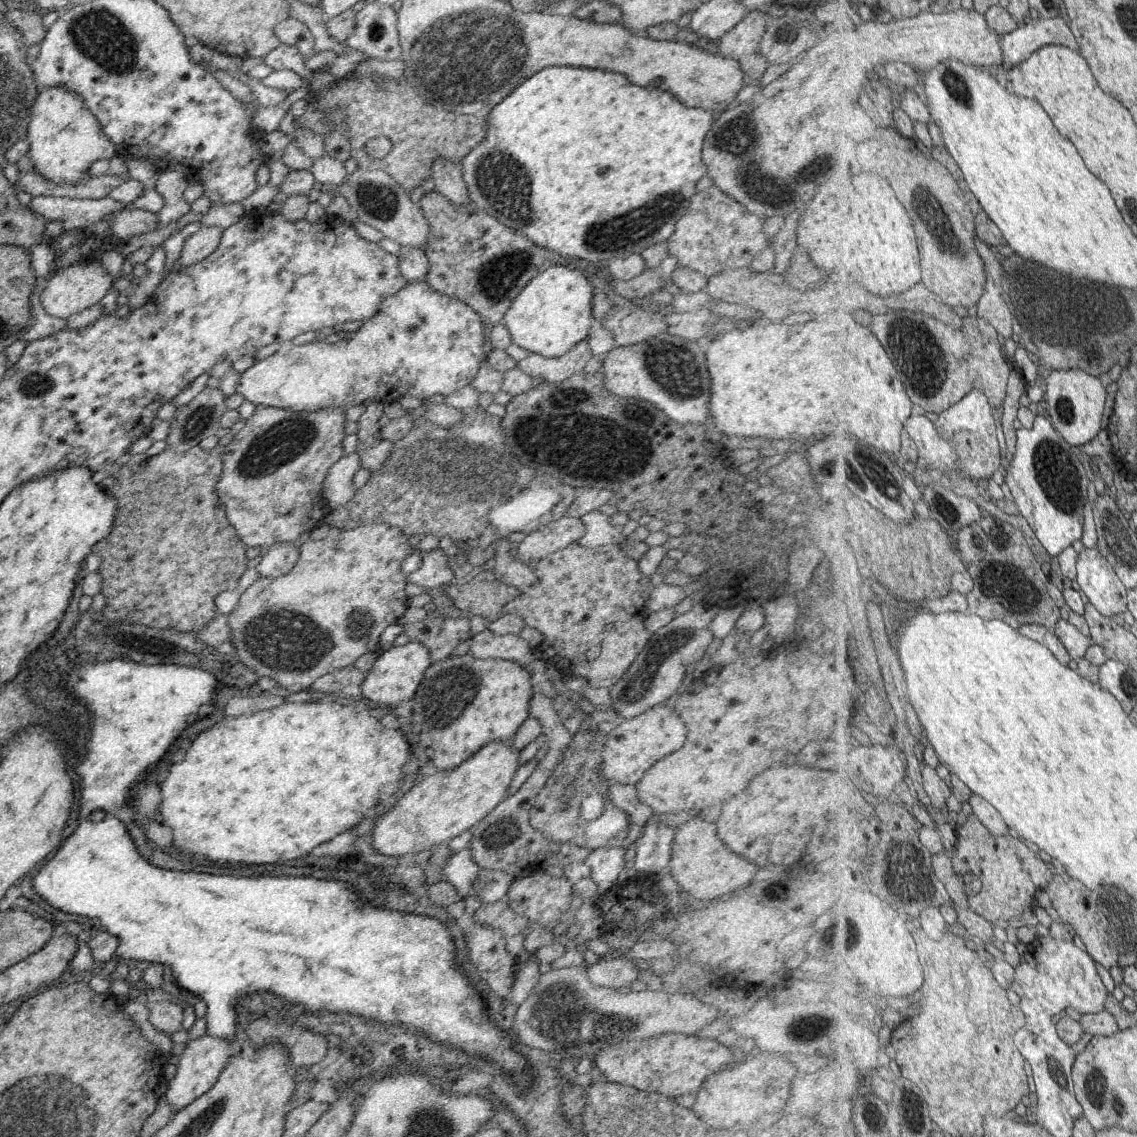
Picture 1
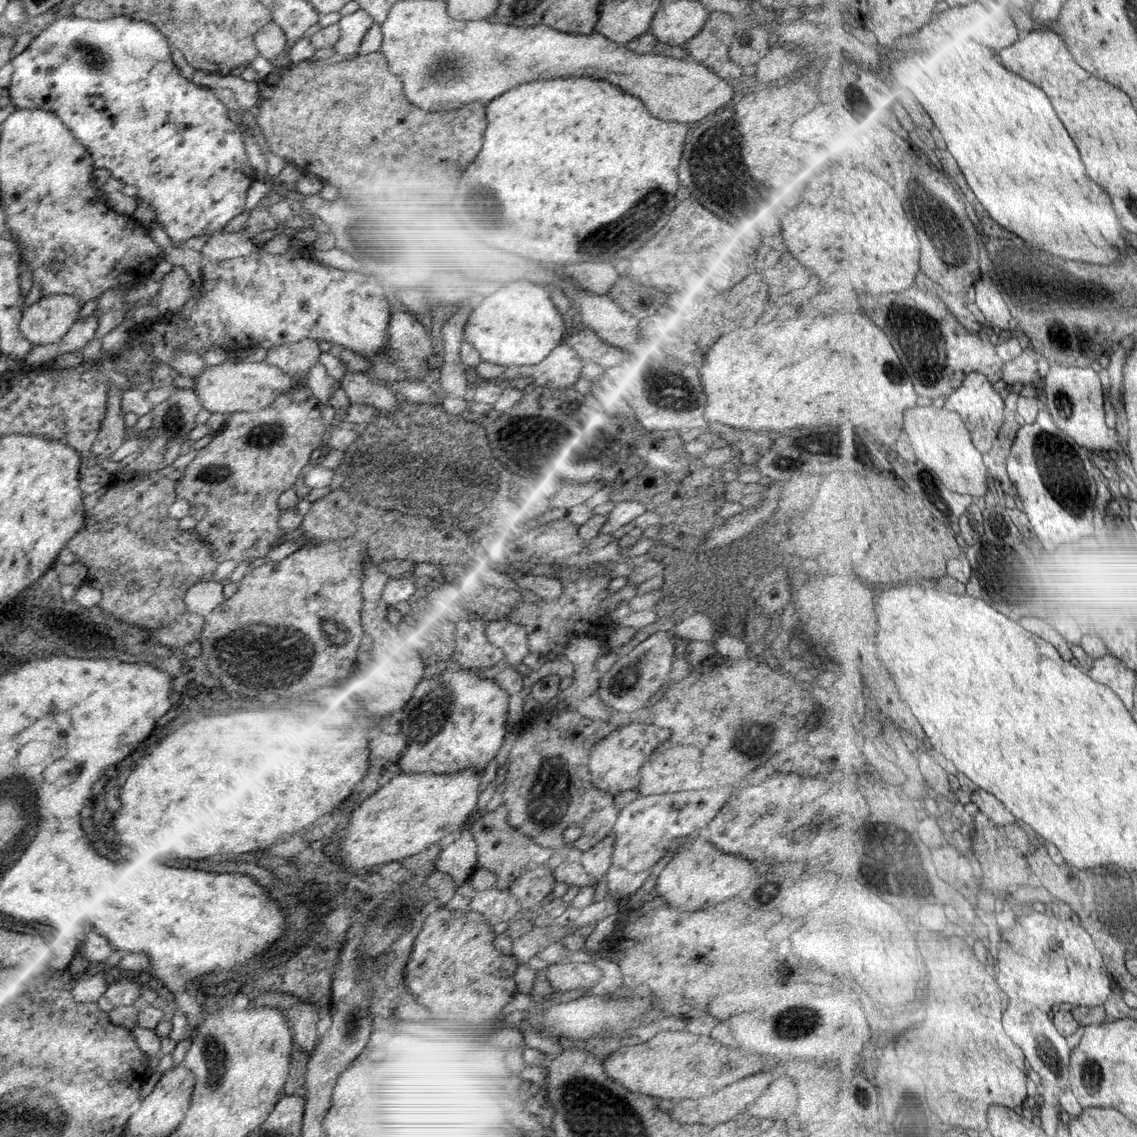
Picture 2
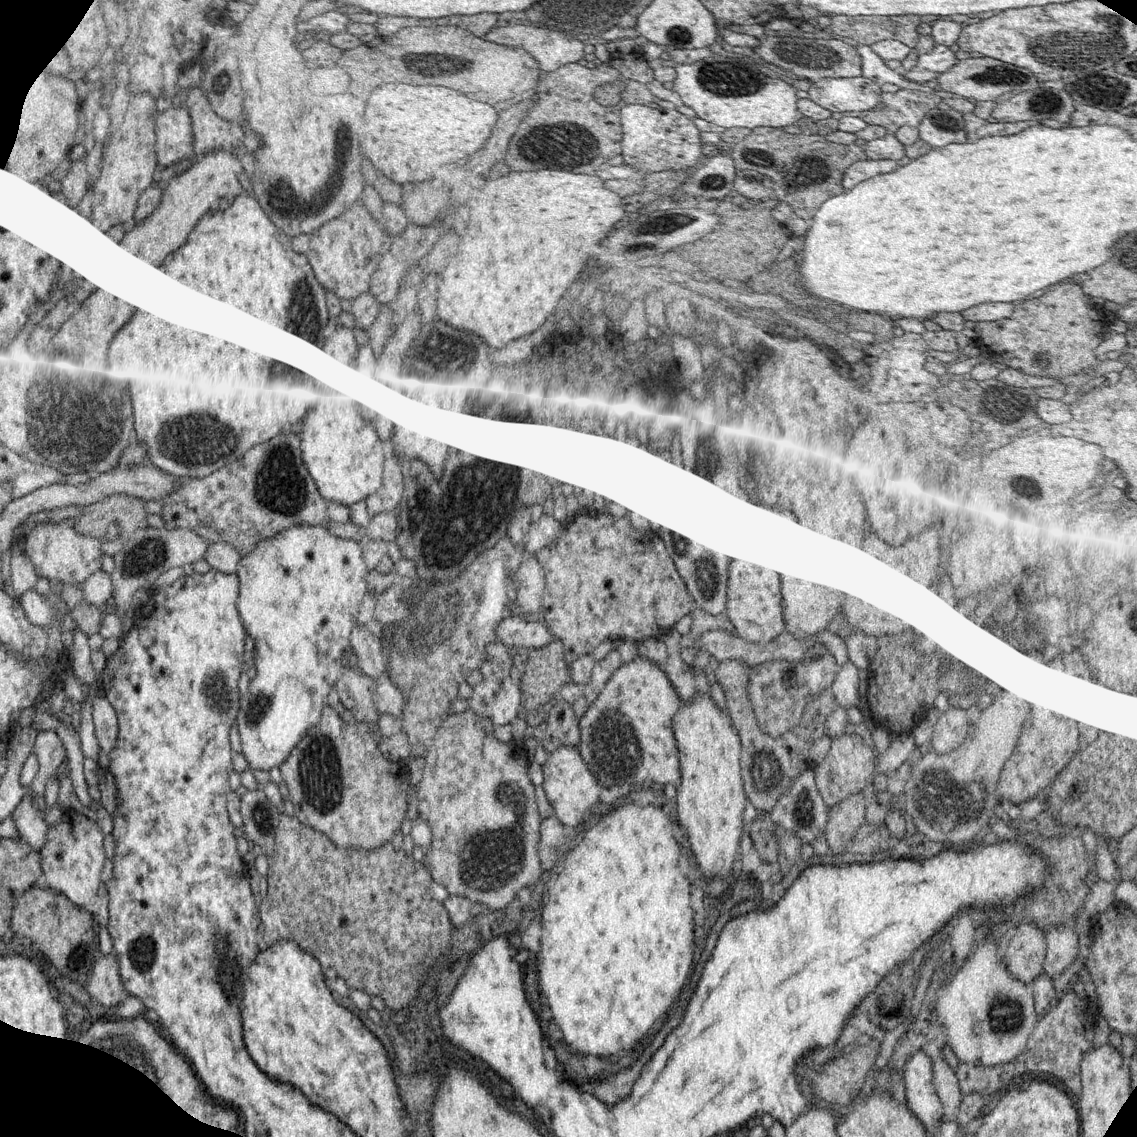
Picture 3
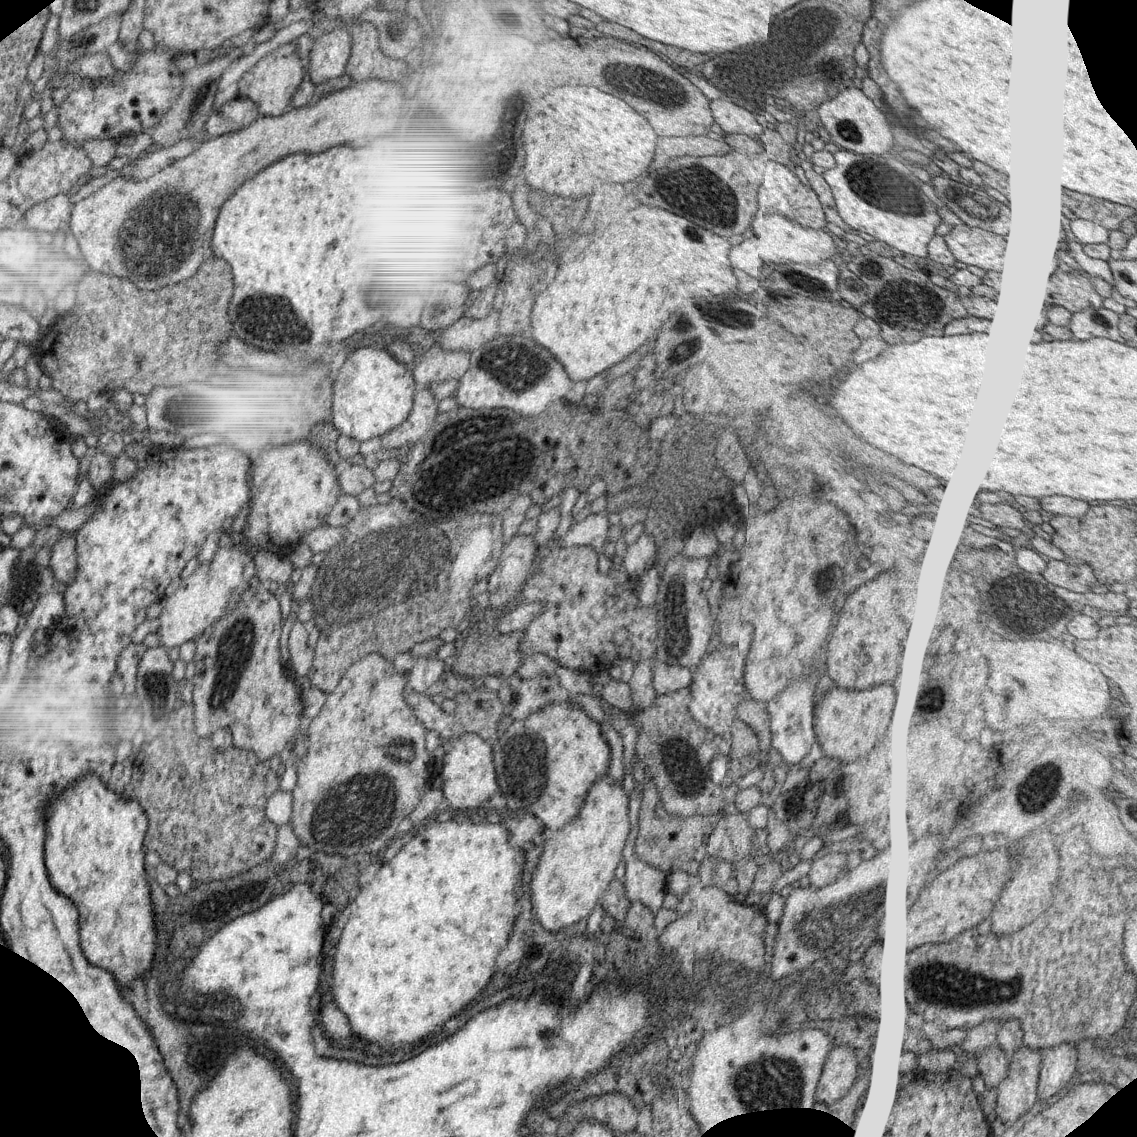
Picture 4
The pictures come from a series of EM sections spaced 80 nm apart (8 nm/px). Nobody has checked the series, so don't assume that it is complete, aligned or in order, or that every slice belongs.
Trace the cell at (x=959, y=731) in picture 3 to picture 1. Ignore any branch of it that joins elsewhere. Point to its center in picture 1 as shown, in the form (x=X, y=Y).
(x=622, y=973)

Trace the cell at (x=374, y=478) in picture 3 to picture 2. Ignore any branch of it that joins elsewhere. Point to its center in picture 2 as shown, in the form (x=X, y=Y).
(x=518, y=325)

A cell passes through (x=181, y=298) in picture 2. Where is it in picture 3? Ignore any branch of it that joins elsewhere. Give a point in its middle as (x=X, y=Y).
(x=105, y=720)

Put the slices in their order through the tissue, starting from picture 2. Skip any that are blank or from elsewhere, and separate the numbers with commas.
2, 4, 1, 3

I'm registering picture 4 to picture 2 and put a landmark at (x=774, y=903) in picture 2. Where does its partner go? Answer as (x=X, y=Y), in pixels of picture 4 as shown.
(x=942, y=711)

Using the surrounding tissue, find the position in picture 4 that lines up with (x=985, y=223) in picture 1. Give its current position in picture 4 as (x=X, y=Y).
(x=680, y=51)

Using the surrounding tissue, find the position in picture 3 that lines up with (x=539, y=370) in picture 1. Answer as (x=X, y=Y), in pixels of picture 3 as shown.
(x=381, y=513)

